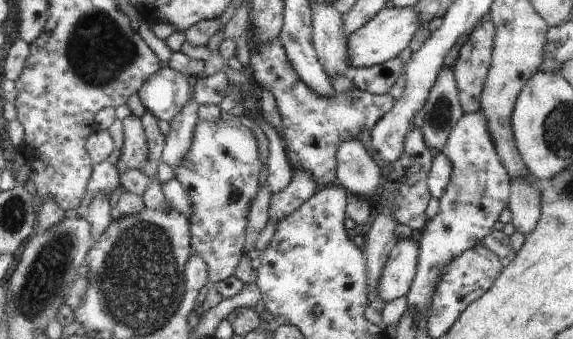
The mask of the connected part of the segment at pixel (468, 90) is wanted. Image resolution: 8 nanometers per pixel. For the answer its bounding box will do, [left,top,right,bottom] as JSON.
[452,18,498,113]

